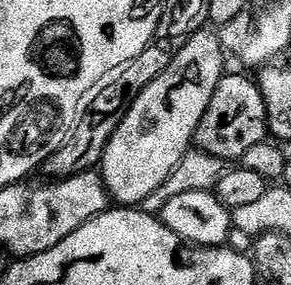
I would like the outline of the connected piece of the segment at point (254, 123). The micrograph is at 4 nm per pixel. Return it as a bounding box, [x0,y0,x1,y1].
[194,72,269,160]

